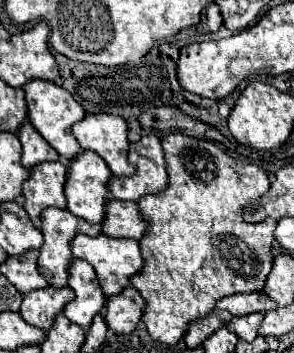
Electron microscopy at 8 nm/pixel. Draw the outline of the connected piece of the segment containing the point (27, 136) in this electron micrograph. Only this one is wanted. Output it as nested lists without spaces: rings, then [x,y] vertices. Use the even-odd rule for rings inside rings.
[[[25,121],[25,125],[21,125],[21,129],[17,131],[17,137],[23,145],[21,165],[25,169],[33,169],[37,163],[43,163],[43,161],[57,161],[59,159],[55,149],[35,131],[35,127],[29,121]]]

